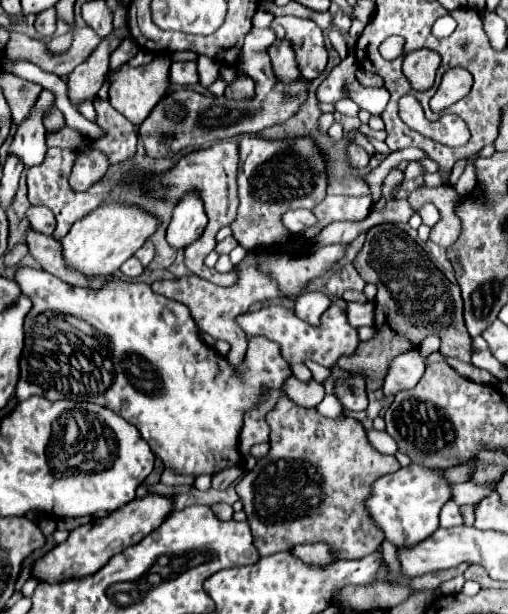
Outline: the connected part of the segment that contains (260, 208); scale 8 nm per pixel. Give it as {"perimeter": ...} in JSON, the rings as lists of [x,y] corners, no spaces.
{"perimeter":[[[244,136],[238,144],[238,214],[230,224],[234,238],[246,250],[270,248],[292,238],[282,224],[282,214],[292,208],[314,208],[326,198],[324,162],[310,140],[262,140]]]}

